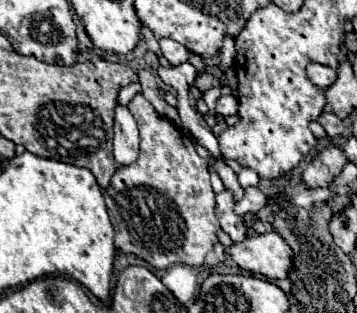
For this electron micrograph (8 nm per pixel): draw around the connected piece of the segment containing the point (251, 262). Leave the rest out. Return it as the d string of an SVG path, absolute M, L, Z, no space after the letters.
M267 231L265 235L247 235L243 241L233 243L227 249L227 255L241 269L269 279L287 277L291 267L291 249L275 231Z

